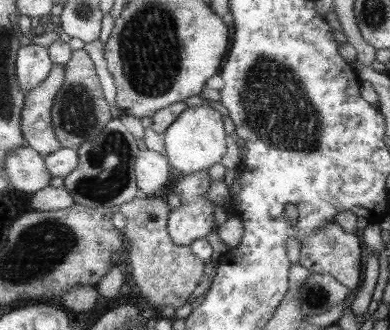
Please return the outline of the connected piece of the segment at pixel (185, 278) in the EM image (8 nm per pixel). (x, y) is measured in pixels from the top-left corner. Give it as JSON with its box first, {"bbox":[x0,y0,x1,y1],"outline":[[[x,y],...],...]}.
{"bbox":[120,194,205,312],"outline":[[[141,194],[120,206],[120,213],[129,218],[129,228],[123,232],[129,245],[124,261],[132,268],[132,278],[140,290],[140,296],[158,312],[164,308],[182,308],[186,300],[194,294],[205,266],[189,246],[179,246],[171,240],[167,232],[170,212],[171,209],[164,200],[154,196],[146,198]]]}

